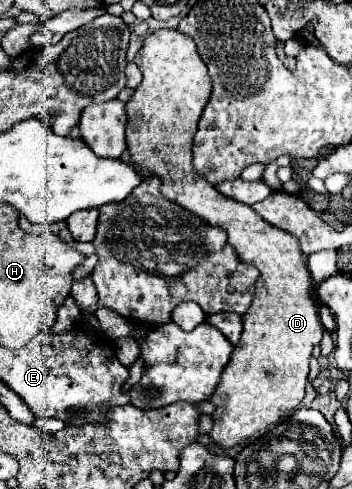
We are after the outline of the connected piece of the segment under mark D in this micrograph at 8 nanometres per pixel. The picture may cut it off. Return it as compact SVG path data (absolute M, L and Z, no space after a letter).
M161 28L147 36L143 48L135 58L135 64L143 72L143 82L137 86L135 96L127 102L127 114L131 116L127 124L127 148L131 152L131 162L163 178L161 192L165 198L179 202L183 208L195 212L211 226L221 226L227 232L229 244L233 244L239 258L247 264L253 264L261 272L259 280L255 282L253 304L249 312L243 316L241 344L235 346L231 360L221 374L221 384L211 398L217 410L213 412L215 424L209 436L215 444L229 450L239 442L251 438L253 434L273 428L279 422L279 418L283 416L289 418L293 414L289 410L295 410L301 404L305 396L311 352L321 342L321 336L325 332L315 304L315 292L313 292L315 286L313 286L307 262L303 260L303 252L299 250L299 240L293 234L277 230L277 226L271 226L269 222L259 218L259 214L255 216L255 210L251 206L219 194L217 188L213 188L201 174L195 174L197 170L193 168L193 152L191 152L193 136L197 132L197 122L203 114L203 108L211 96L211 78L207 74L205 62L197 54L195 42L187 34L181 34L179 30Z

